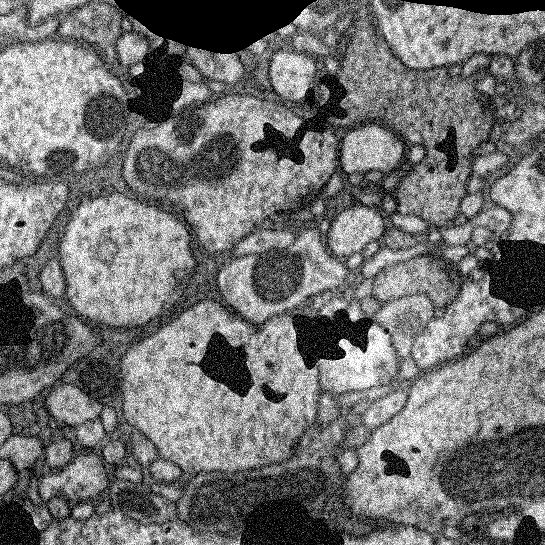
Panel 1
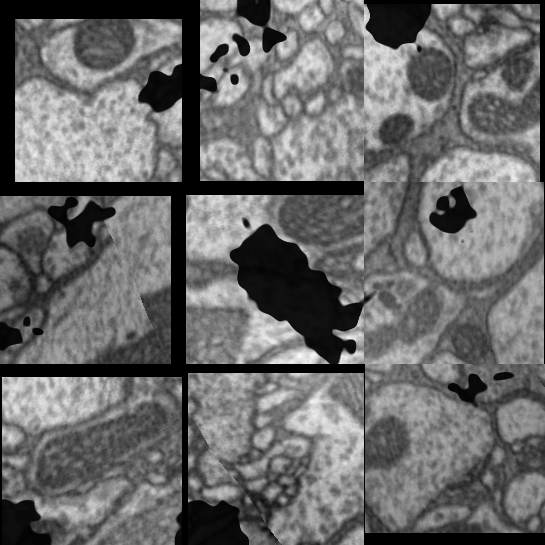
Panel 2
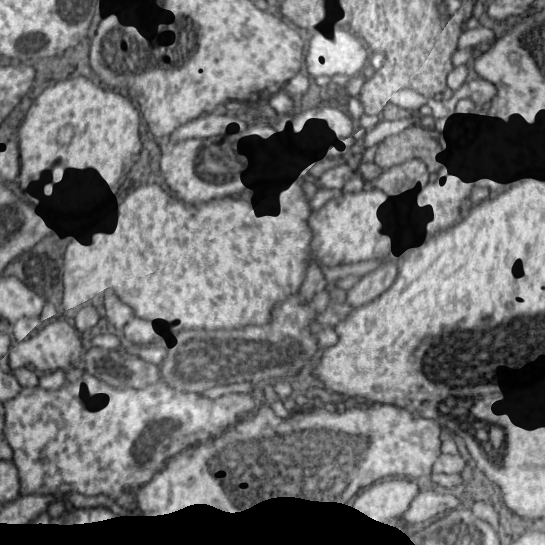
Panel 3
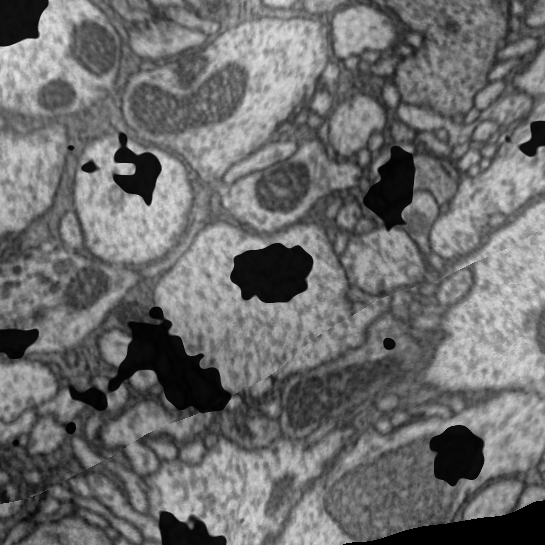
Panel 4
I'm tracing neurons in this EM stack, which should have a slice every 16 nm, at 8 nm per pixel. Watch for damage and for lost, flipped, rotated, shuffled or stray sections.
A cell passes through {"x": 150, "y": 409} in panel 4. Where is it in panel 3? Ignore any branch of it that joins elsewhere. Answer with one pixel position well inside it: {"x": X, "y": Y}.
{"x": 56, "y": 347}

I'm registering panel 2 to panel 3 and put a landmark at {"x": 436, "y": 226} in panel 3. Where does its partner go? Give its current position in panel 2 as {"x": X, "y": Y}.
{"x": 72, "y": 268}

